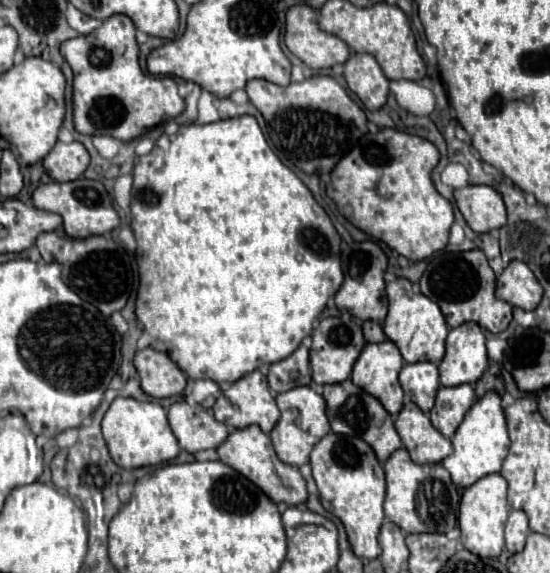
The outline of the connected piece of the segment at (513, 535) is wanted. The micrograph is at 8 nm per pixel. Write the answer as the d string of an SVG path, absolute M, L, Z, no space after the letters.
M510 511L510 517L506 521L506 549L510 553L522 551L526 537L528 537L528 517L524 511Z

